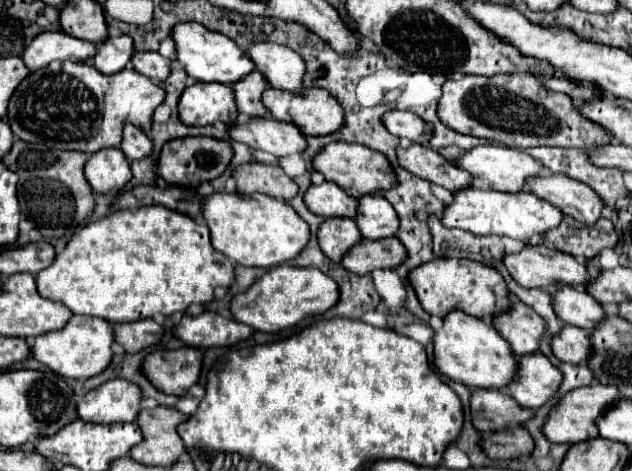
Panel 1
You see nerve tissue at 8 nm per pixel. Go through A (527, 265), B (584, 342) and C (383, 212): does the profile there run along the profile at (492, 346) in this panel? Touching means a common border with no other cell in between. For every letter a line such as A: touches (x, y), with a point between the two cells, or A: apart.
A: apart
B: apart
C: apart

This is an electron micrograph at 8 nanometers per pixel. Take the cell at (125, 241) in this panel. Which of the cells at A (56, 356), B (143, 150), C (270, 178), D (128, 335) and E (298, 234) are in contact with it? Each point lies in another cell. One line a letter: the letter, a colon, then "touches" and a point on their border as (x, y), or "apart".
A: touches (94, 316)
B: apart
C: apart
D: touches (133, 321)
E: touches (215, 248)

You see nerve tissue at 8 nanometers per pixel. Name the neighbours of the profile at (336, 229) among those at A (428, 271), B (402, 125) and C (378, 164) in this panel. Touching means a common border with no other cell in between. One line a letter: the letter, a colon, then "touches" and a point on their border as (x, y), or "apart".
A: apart
B: apart
C: apart

